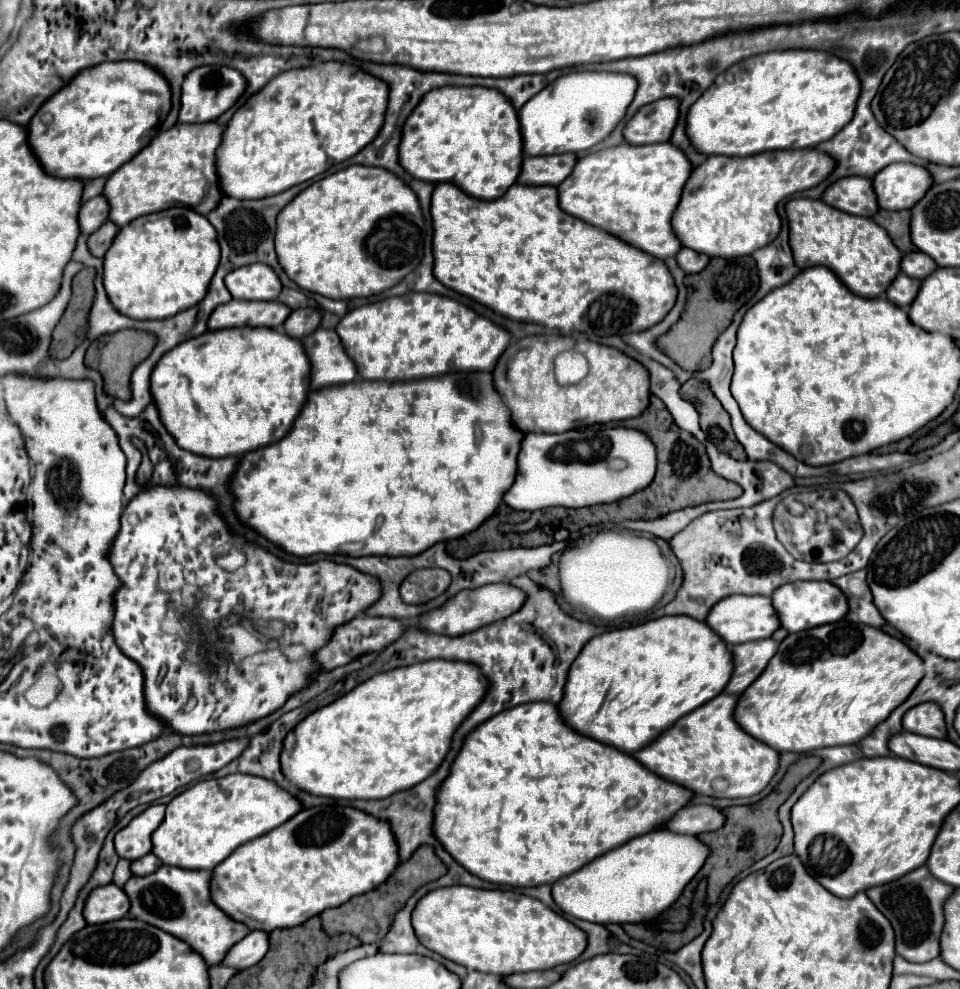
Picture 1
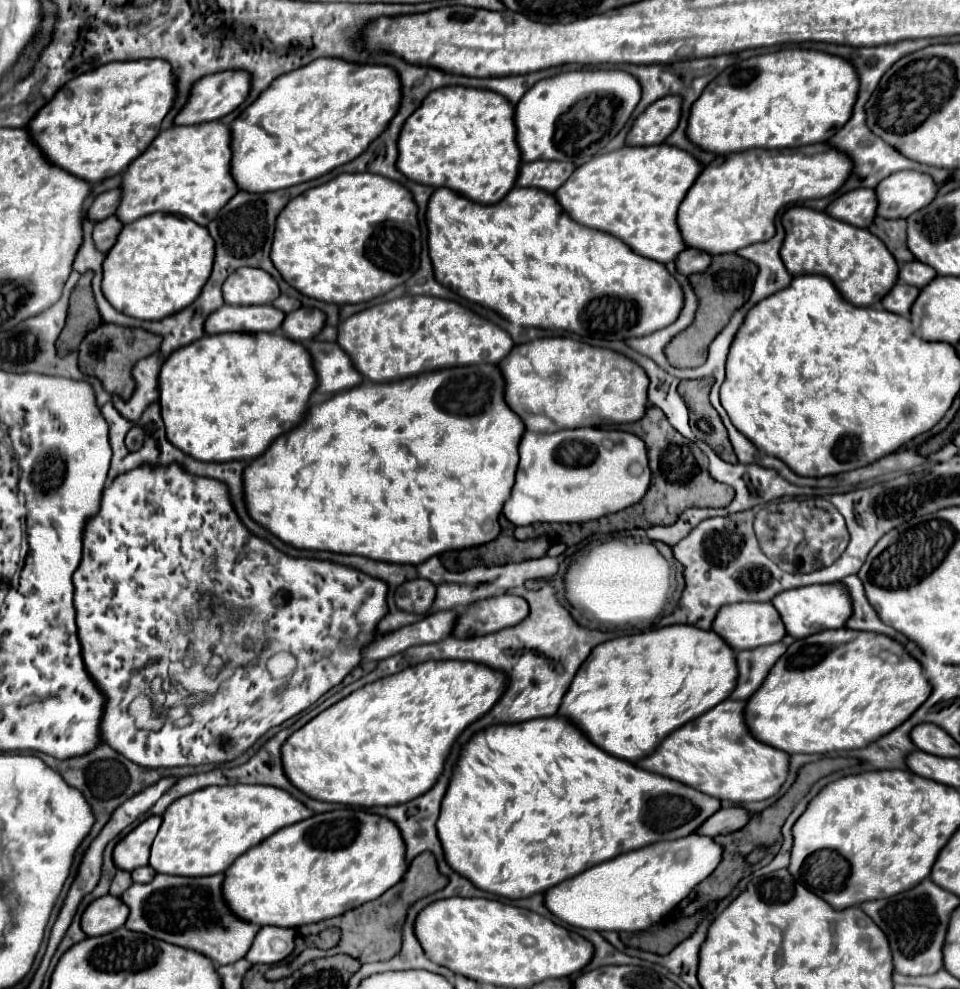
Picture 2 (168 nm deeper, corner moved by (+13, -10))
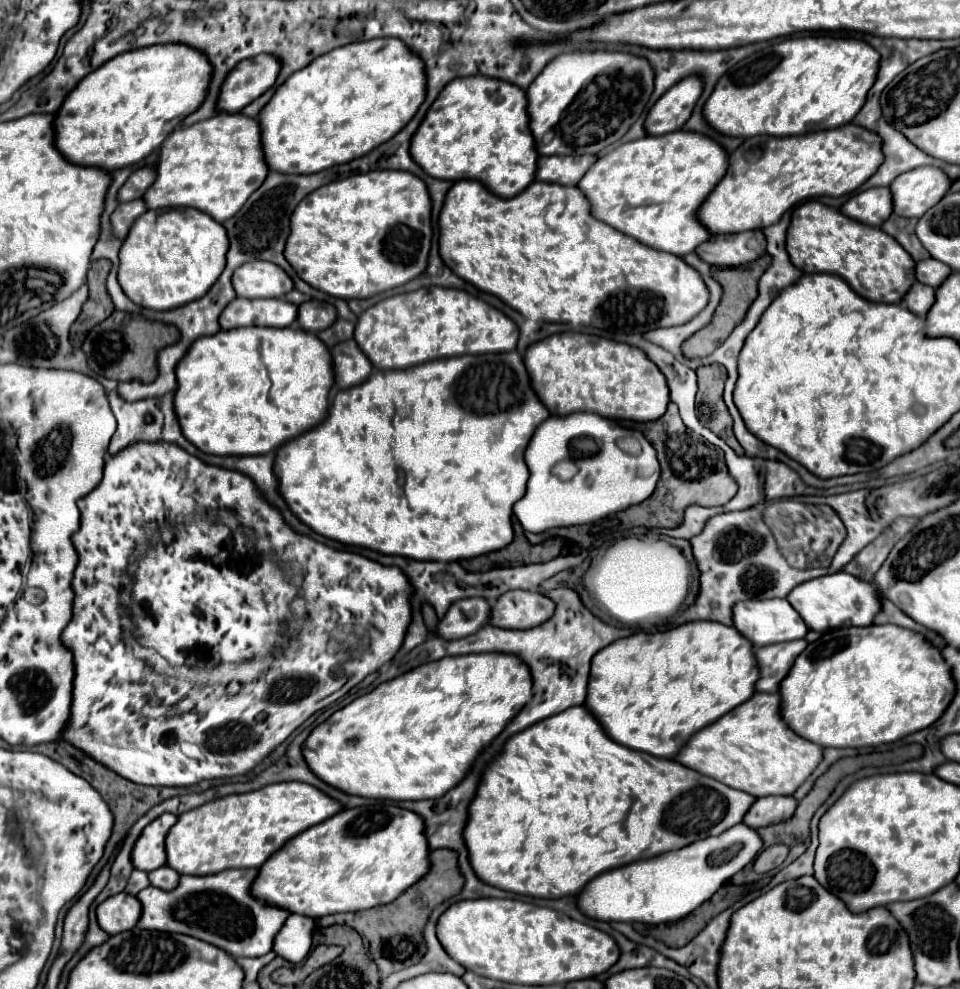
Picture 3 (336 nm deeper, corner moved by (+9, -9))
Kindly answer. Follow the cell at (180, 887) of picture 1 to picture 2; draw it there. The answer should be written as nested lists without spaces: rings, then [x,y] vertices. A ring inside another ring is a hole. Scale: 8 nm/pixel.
[[[158,874],[148,884],[134,884],[122,894],[122,902],[130,908],[126,928],[154,936],[158,940],[172,942],[196,950],[216,964],[232,964],[246,956],[262,924],[252,924],[238,918],[222,896],[224,874],[204,878],[182,878],[170,874]],[[218,906],[218,916],[216,916]]]

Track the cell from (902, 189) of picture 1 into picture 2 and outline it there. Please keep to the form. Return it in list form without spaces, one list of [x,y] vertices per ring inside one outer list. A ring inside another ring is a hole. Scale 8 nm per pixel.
[[[898,172],[882,180],[876,186],[876,194],[878,194],[878,216],[908,218],[910,214],[914,214],[916,210],[932,202],[932,198],[938,194],[938,184],[928,174],[922,174],[922,172]]]

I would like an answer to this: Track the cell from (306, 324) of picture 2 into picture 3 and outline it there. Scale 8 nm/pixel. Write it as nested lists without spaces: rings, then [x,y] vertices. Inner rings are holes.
[[[306,301],[298,307],[298,325],[308,333],[328,329],[336,321],[336,309],[324,301]]]

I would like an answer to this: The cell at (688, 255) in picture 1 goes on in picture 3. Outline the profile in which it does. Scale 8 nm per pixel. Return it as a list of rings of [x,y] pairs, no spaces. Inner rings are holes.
[[[762,231],[712,235],[696,249],[696,253],[710,265],[744,265],[766,253],[766,239]]]

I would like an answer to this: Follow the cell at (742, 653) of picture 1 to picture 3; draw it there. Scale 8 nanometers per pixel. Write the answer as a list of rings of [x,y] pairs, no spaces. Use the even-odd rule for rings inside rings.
[[[796,639],[796,641],[758,647],[754,651],[756,661],[758,661],[758,671],[760,671],[756,691],[758,693],[776,693],[780,681],[786,677],[786,673],[794,665],[794,659],[804,651],[806,645],[808,643],[804,639]]]

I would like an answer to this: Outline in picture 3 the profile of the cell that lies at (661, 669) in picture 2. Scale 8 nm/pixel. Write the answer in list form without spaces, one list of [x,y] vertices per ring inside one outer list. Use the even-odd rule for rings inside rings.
[[[694,621],[668,631],[636,633],[600,649],[592,657],[584,707],[616,743],[654,757],[672,759],[690,735],[750,699],[754,681],[758,681],[758,665],[754,665],[750,641],[734,627],[714,621]]]

